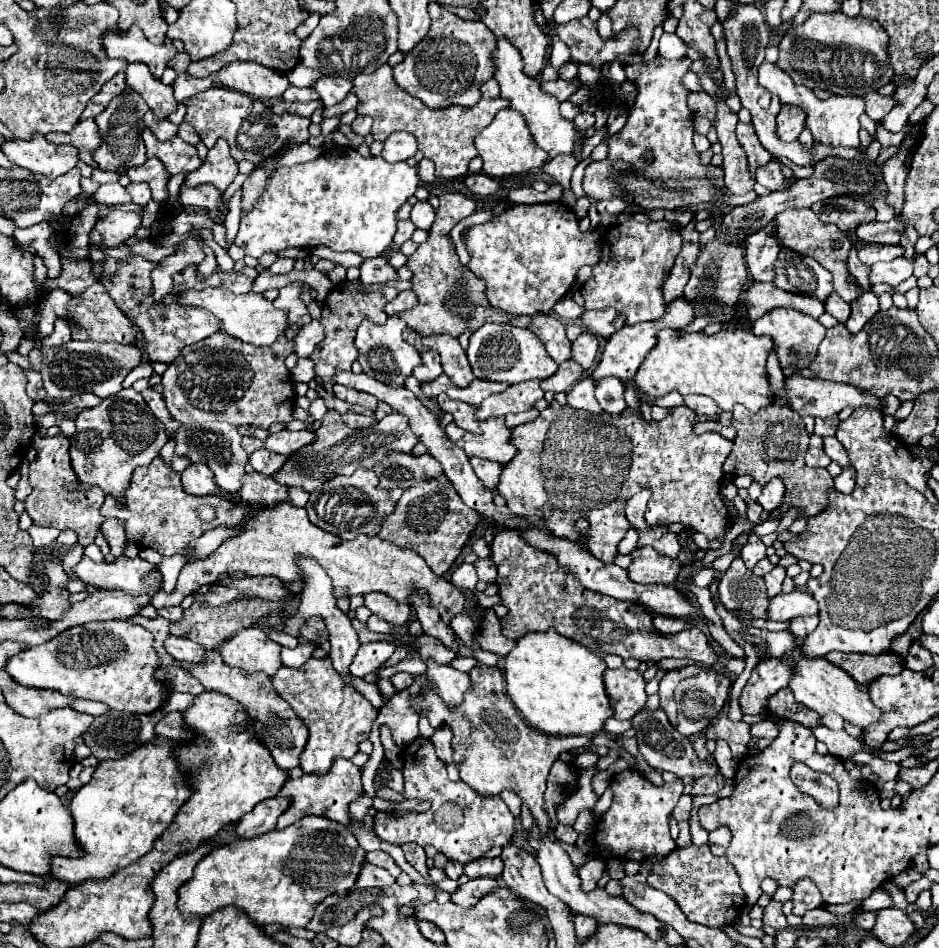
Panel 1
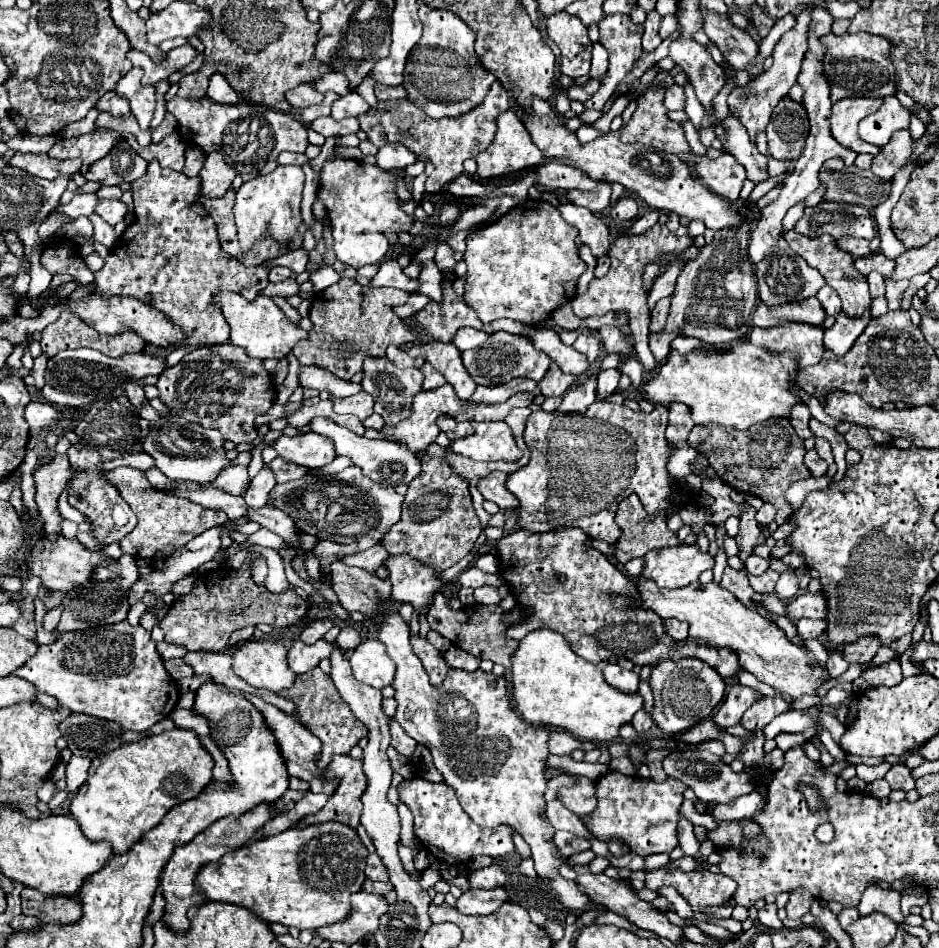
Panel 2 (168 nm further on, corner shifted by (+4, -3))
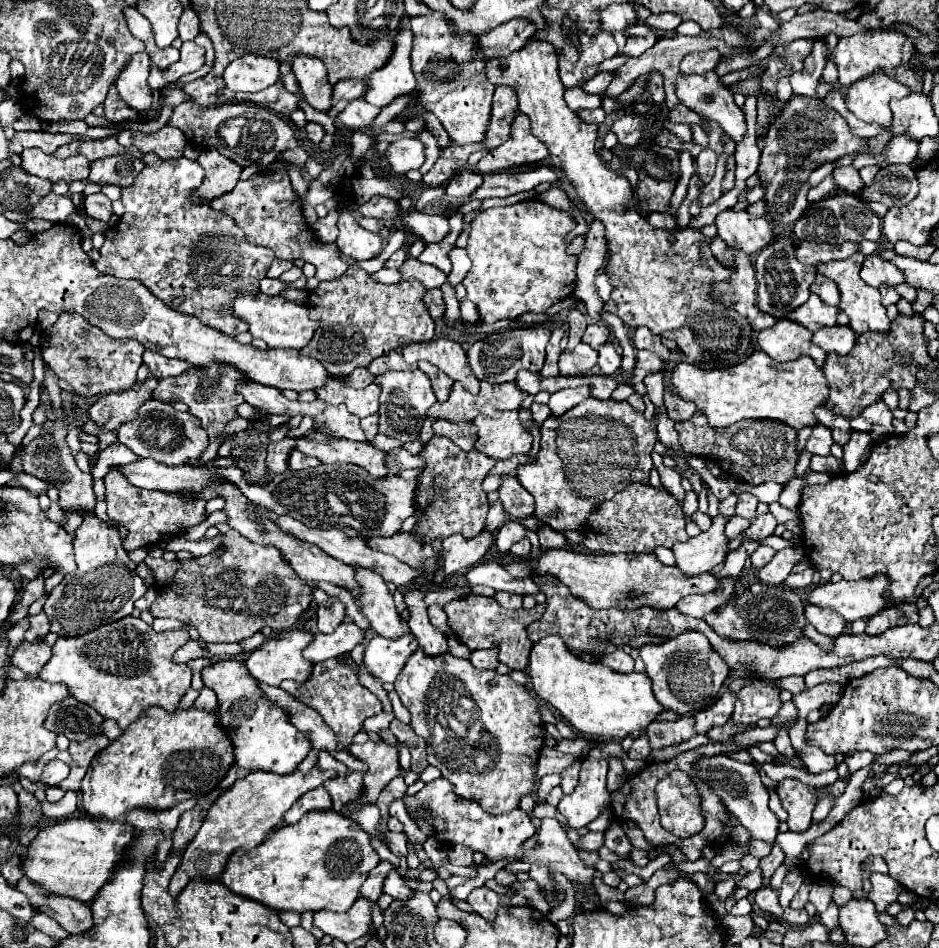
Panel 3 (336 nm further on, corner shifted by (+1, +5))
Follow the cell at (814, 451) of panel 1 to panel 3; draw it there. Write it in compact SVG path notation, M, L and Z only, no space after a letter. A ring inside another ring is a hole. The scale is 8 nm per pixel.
M812 456L810 460L810 468L814 472L830 472L830 474L838 474L842 470L842 460L830 456Z

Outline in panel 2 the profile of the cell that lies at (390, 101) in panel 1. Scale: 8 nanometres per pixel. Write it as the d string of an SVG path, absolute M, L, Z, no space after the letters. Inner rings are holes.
M493 82L485 102L459 118L433 120L425 116L409 100L391 100L391 102L379 102L379 110L371 110L363 114L359 122L361 122L361 130L379 148L385 146L387 142L399 142L399 144L405 144L413 152L423 152L435 166L433 174L425 182L425 190L433 194L433 192L443 190L451 180L463 174L463 162L467 158L475 158L479 152L483 152L493 142L493 136L497 132L495 120L501 112L509 108L511 104L509 104L507 90L499 82Z

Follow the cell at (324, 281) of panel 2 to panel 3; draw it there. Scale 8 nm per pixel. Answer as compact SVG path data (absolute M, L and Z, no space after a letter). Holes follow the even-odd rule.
M276 170L262 176L250 176L248 180L240 180L232 192L214 198L210 206L216 212L230 216L244 230L248 244L270 248L276 258L282 260L302 258L306 262L312 262L318 280L336 280L348 268L348 264L342 262L338 256L338 246L318 242L314 230L302 222L302 202L292 190L286 170Z

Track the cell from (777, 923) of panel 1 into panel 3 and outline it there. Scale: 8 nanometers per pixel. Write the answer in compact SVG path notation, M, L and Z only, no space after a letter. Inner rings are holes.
M770 886L756 890L754 902L762 912L770 914L772 918L782 918L782 906L778 904L778 892L772 890Z

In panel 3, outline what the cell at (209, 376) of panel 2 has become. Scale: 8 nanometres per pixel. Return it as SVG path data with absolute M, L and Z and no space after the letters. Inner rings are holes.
M212 360L212 364L194 366L194 368L190 368L188 372L184 372L180 376L160 380L158 388L152 392L152 398L164 400L164 402L172 402L172 400L184 402L190 408L190 412L196 418L200 418L200 422L204 424L204 430L210 436L208 452L204 452L204 456L202 456L202 462L208 462L208 460L212 460L212 458L218 456L218 450L220 450L220 444L222 444L222 436L224 436L226 424L230 420L234 420L234 418L238 418L236 408L244 402L244 396L240 396L236 392L236 388L242 382L248 382L248 378L236 366L226 364L226 362Z

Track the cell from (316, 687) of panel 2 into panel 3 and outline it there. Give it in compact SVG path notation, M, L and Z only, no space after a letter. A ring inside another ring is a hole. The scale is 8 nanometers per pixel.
M336 658L314 664L314 670L306 678L306 682L298 684L298 682L284 680L280 686L284 690L296 694L296 698L304 700L304 704L308 704L310 708L316 708L316 712L320 712L324 722L332 728L332 732L338 738L338 746L336 746L338 750L348 748L348 744L352 744L354 734L362 730L362 722L366 718L376 716L376 714L382 712L380 700L358 682L358 678L356 678L356 674L354 674L354 670L350 666L340 664Z

